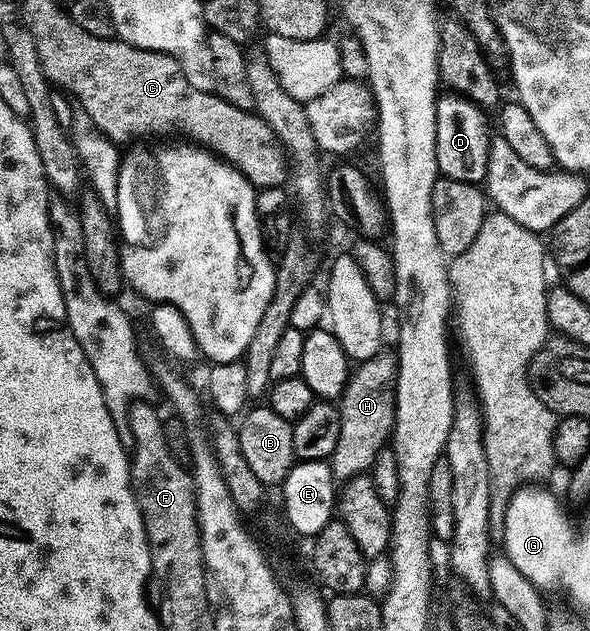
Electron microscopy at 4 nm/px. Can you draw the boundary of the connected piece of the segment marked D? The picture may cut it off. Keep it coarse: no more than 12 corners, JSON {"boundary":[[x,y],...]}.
{"boundary":[[454,92],[435,106],[442,177],[484,181],[488,115]]}

